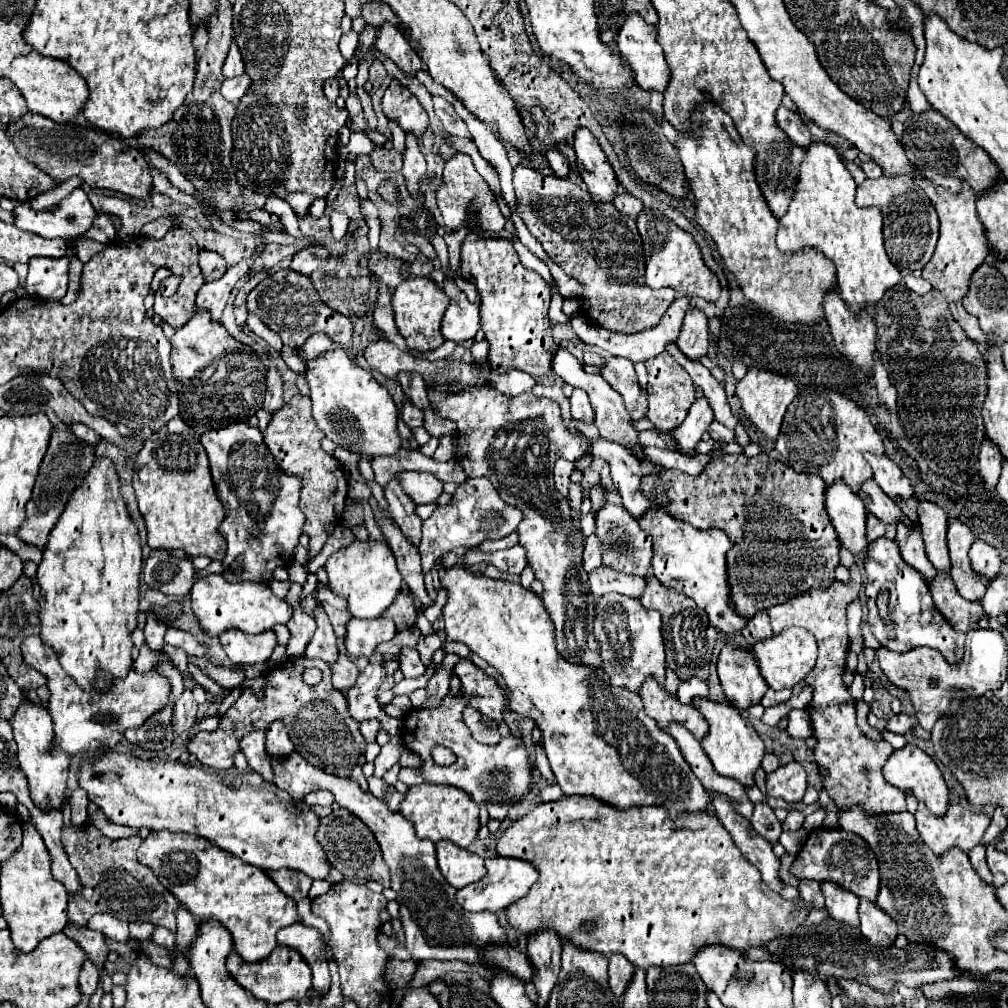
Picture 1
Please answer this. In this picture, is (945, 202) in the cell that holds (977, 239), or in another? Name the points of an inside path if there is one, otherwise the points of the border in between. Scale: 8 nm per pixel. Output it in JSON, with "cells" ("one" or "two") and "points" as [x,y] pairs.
{"cells":"one","points":[[948,216],[944,207]]}

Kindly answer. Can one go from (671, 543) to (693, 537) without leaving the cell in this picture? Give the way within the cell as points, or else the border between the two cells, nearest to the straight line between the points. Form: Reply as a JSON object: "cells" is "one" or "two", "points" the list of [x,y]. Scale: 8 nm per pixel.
{"cells":"one","points":[[682,543]]}

